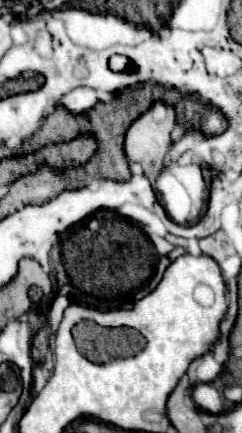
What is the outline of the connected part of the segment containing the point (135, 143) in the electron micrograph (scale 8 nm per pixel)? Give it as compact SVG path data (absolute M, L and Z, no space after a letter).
M157 101L147 113L143 113L125 135L127 161L135 161L143 167L143 173L151 183L163 171L163 157L171 145L171 131L175 127L173 107Z

